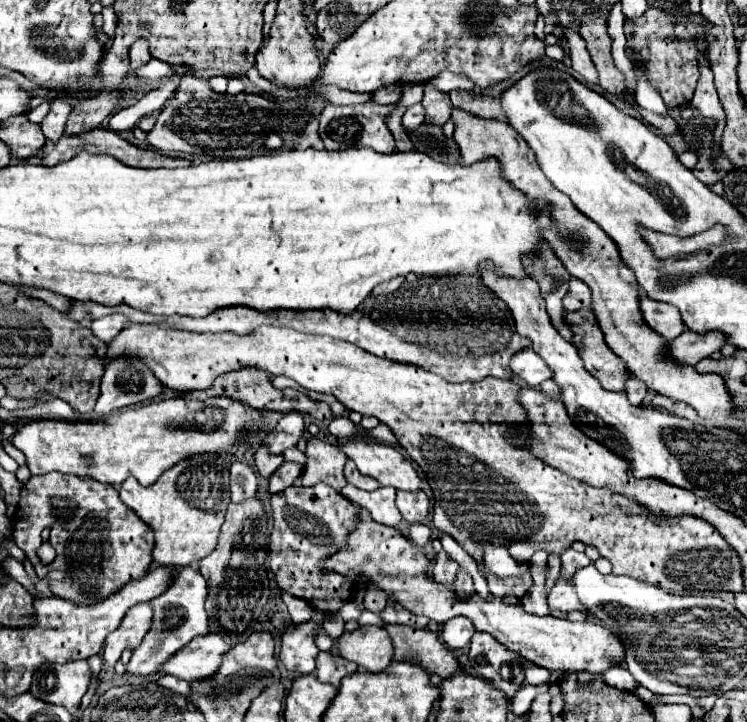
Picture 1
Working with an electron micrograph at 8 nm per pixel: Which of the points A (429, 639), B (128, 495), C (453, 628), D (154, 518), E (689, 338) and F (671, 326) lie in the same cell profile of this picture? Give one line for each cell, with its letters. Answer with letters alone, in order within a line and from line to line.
A
B D
C
E
F

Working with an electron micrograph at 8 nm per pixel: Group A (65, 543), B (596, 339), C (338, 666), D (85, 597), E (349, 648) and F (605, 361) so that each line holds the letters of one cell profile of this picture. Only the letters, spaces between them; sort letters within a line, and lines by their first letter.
A D
B F
C
E

